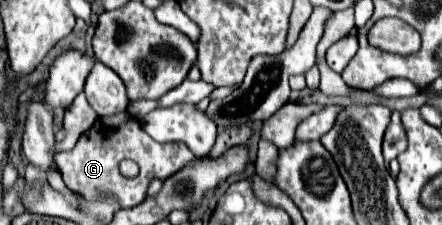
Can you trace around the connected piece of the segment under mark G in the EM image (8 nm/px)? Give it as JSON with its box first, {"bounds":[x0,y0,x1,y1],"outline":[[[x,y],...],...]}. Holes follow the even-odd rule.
{"bounds":[56,113,196,209],"outline":[[[118,113],[116,117],[100,117],[92,129],[88,129],[76,143],[72,151],[64,151],[56,155],[56,163],[60,165],[60,173],[64,183],[78,195],[88,201],[100,199],[104,193],[114,199],[122,209],[130,209],[140,205],[148,197],[148,185],[152,179],[168,179],[186,165],[190,165],[196,157],[186,145],[180,143],[158,143],[154,141],[134,117],[128,113]],[[120,159],[134,159],[140,167],[140,175],[134,179],[126,179],[118,171]]]}

